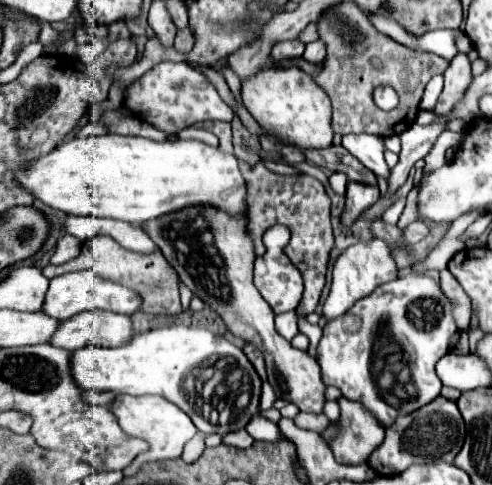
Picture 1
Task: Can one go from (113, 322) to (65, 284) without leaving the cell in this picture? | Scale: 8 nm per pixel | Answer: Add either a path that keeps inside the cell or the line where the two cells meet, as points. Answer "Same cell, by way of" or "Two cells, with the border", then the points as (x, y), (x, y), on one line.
Two cells, with the border (61, 322), (69, 320), (70, 317), (77, 316), (78, 313), (89, 312), (93, 310), (106, 310), (114, 313), (126, 314), (129, 316)

